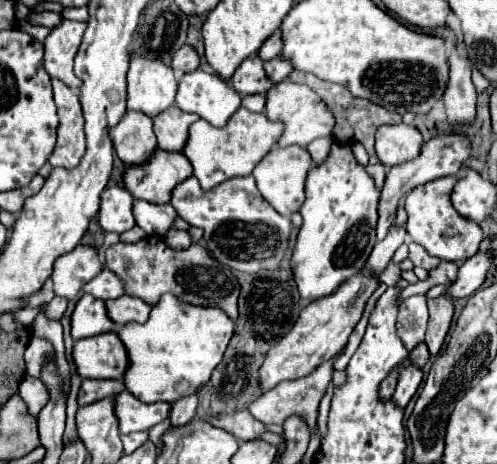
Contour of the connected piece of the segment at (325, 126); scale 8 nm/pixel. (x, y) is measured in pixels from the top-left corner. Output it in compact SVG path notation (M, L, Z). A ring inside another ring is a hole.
M282 80L274 88L268 90L268 94L266 94L266 116L270 120L280 118L282 122L286 122L286 130L284 130L282 138L278 140L280 146L292 146L292 144L306 146L316 138L330 136L334 126L336 126L334 114L324 104L324 100L312 88L308 88L306 84L296 84L292 80Z

